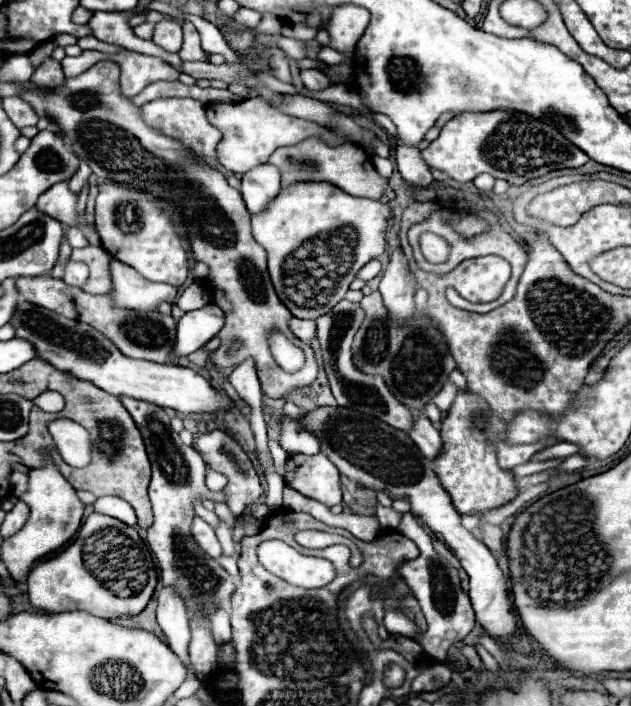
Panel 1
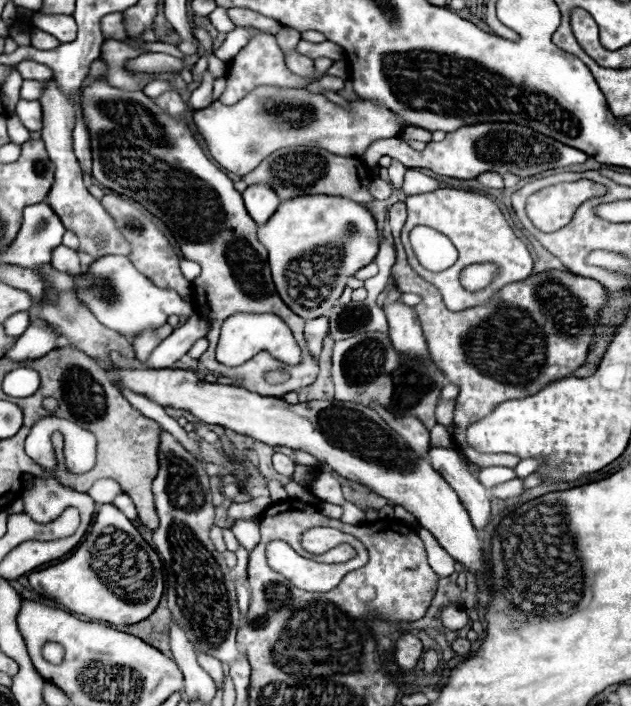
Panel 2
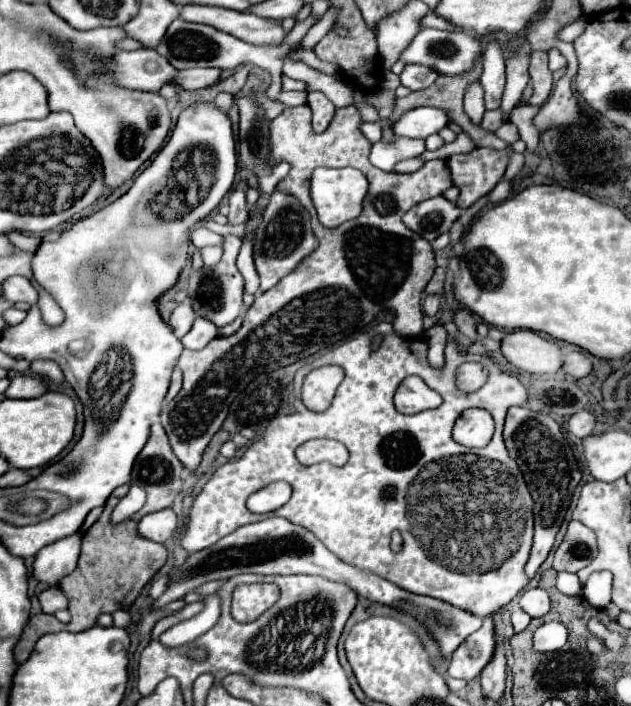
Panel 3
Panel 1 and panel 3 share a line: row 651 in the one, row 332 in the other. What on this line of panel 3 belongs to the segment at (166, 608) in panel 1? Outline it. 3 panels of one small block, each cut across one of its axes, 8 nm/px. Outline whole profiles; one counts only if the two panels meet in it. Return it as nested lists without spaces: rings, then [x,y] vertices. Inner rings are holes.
[[[182,302],[182,304],[172,312],[172,316],[170,316],[170,326],[172,326],[176,338],[182,338],[182,336],[190,330],[190,326],[194,324],[194,318],[196,318],[196,314],[194,314],[194,310],[192,310],[192,306],[190,306],[188,302]]]

